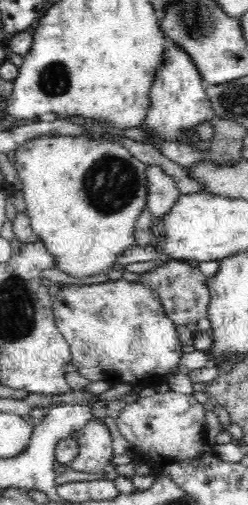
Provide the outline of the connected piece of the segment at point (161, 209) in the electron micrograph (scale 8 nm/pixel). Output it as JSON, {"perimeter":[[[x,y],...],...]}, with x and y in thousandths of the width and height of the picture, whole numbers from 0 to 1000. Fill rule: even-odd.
{"perimeter":[[[593,327],[593,406],[613,430],[665,430],[730,382],[657,333]]]}

